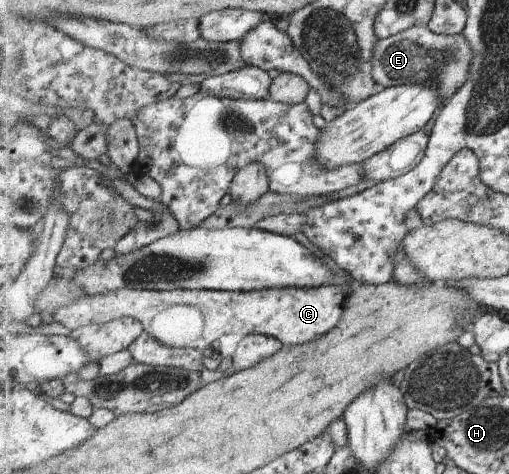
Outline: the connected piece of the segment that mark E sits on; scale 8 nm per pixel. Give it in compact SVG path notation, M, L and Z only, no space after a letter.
M414 26L402 33L392 35L392 37L380 38L378 45L374 47L373 77L377 83L384 88L410 84L424 84L435 87L440 91L440 99L452 99L468 81L470 75L470 65L474 59L472 45L463 33L460 35L438 35L429 26Z

